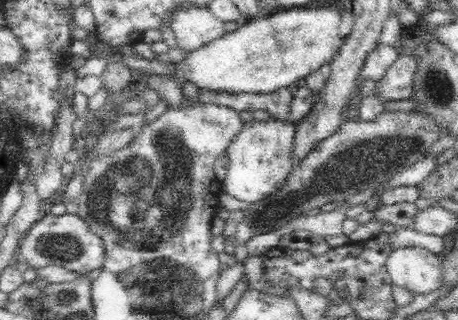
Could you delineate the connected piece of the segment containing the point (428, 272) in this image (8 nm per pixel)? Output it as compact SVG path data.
M421 246L393 248L385 265L393 284L414 294L432 292L440 284L440 255Z

